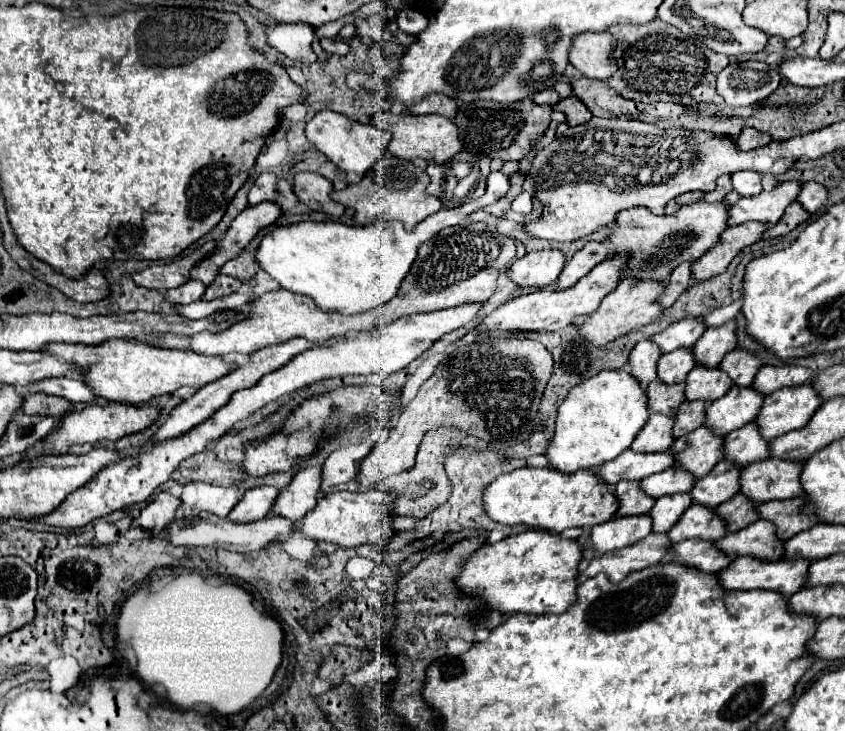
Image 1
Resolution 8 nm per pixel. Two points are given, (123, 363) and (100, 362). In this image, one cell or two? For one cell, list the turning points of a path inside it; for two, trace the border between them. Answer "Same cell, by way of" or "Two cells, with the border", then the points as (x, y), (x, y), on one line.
Same cell, by way of (111, 358)

